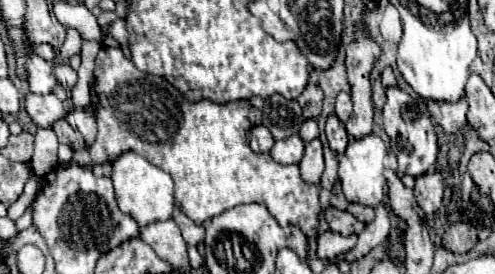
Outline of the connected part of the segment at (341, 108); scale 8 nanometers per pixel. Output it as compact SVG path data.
M340 93L336 97L336 111L334 113L338 115L338 119L342 123L348 121L348 117L352 115L352 99L350 99L350 93Z

